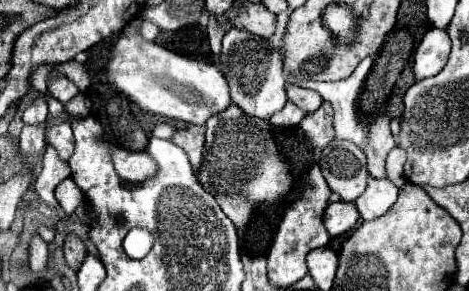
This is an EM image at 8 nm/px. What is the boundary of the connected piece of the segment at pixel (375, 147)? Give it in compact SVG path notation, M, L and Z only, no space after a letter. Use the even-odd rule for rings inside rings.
M377 116L369 126L369 146L365 148L367 170L373 178L387 178L385 158L395 144L397 142L391 136L387 116Z

